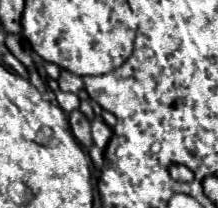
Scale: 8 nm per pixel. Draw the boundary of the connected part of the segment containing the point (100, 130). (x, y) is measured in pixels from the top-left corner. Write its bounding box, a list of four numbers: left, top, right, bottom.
[91,119,111,147]

